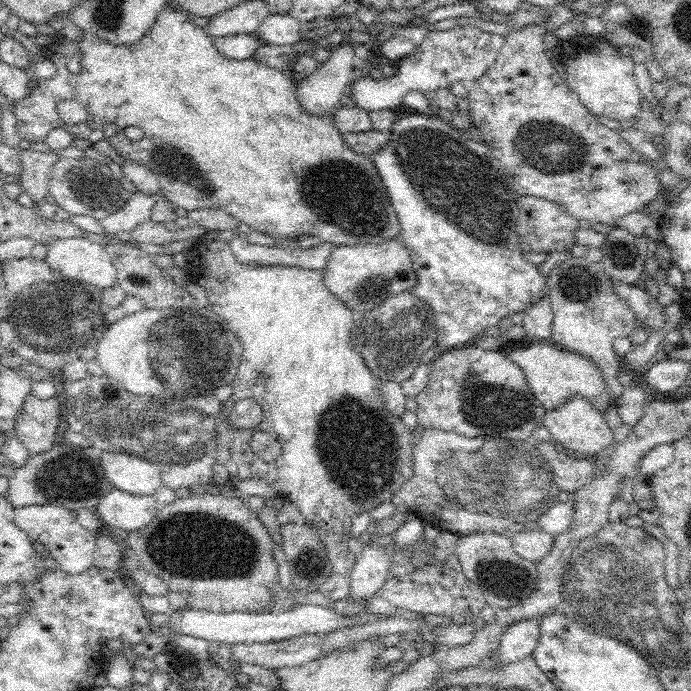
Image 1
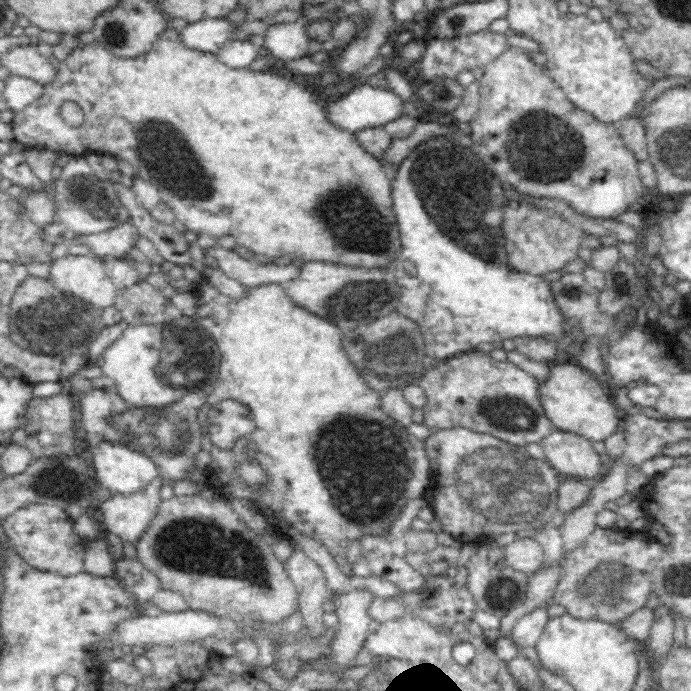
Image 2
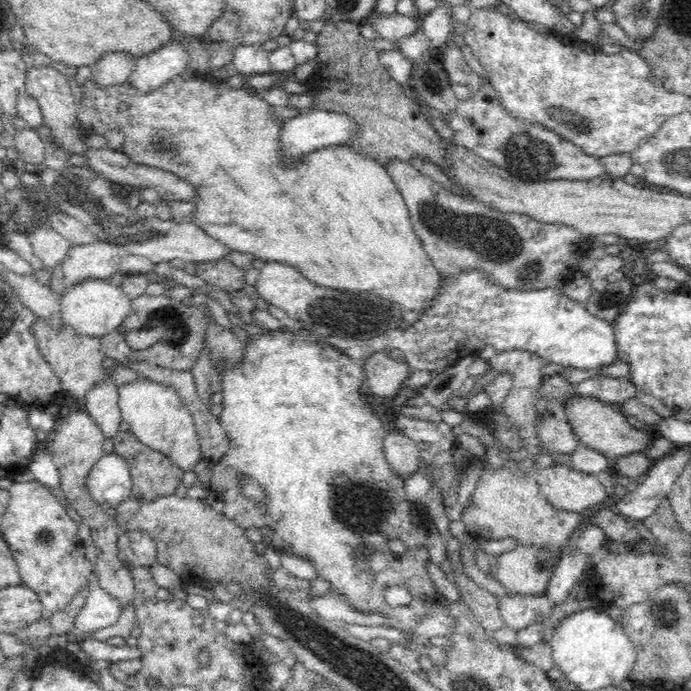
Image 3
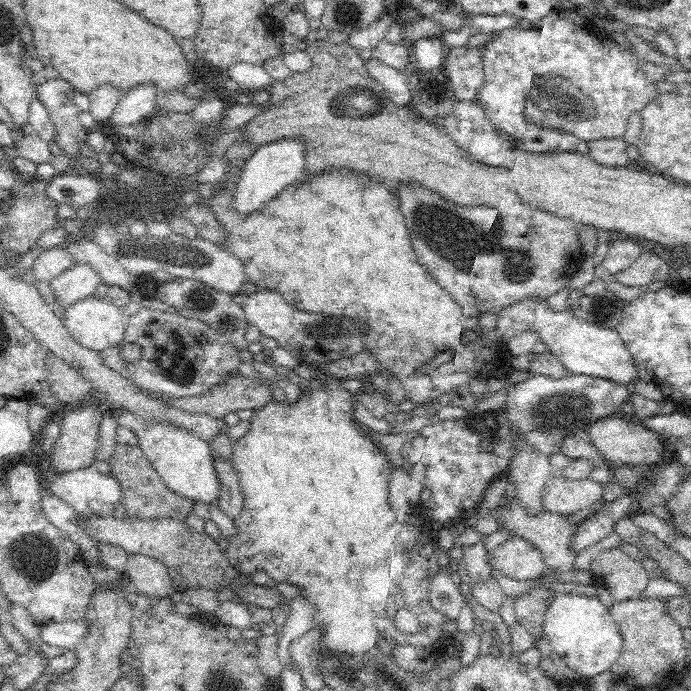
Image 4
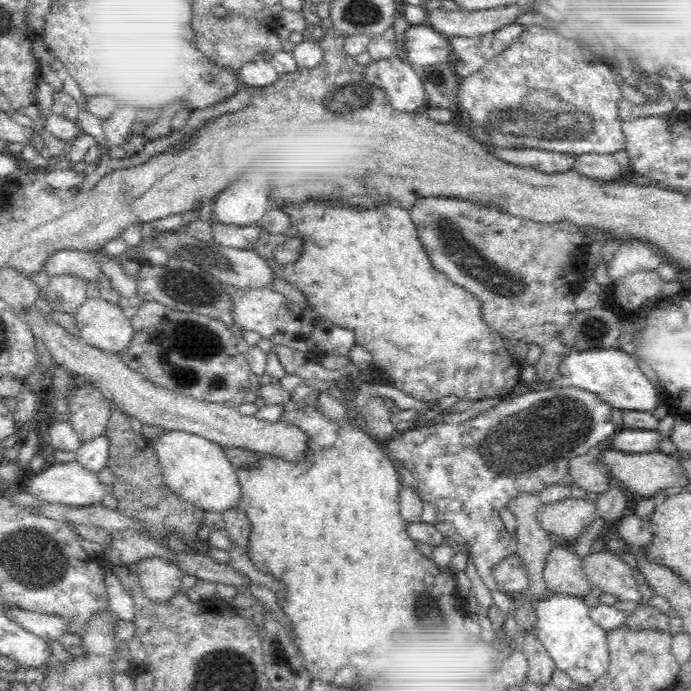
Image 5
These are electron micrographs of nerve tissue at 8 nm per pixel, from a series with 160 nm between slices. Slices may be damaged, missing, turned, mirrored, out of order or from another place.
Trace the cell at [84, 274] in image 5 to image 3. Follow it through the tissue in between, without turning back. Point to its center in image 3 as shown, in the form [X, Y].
[51, 249]

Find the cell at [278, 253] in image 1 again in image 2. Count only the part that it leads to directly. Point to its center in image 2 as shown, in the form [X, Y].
[249, 273]

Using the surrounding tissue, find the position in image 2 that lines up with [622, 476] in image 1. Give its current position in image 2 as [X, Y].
[616, 482]

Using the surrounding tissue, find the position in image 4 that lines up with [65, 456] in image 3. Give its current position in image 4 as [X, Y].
[60, 456]

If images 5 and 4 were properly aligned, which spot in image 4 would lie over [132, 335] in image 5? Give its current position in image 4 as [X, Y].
[129, 345]

